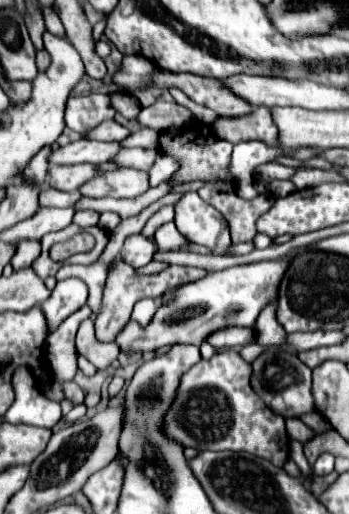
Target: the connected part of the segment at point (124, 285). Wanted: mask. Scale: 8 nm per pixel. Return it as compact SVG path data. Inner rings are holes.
M170 266L160 274L152 274L152 276L138 276L134 272L134 268L114 268L108 274L108 282L104 288L104 300L102 300L102 312L96 318L96 340L98 342L112 342L116 340L116 334L120 334L122 326L126 326L130 314L132 314L132 306L142 300L142 298L158 298L162 296L166 290L180 286L180 284L188 284L194 282L198 278L206 276L204 270L200 268L190 268L190 266Z

